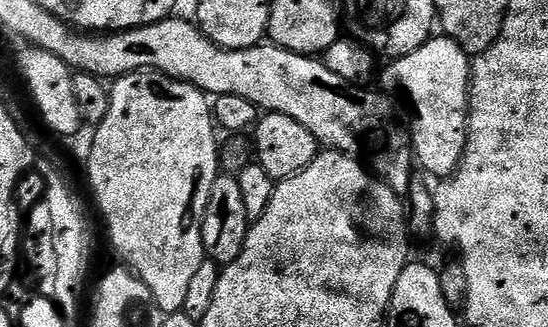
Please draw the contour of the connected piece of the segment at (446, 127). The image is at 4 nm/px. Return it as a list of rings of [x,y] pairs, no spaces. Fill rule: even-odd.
[[[432,36],[428,42],[421,48],[417,48],[413,52],[404,54],[402,58],[397,58],[386,63],[388,66],[383,70],[383,86],[381,85],[382,93],[390,96],[400,107],[401,105],[407,109],[407,114],[411,117],[409,121],[409,133],[411,135],[411,145],[413,147],[414,157],[428,170],[431,174],[436,174],[436,179],[442,180],[451,174],[454,174],[455,169],[461,164],[463,153],[467,147],[467,116],[471,113],[471,68],[473,65],[472,59],[469,57],[466,50],[462,50],[452,38],[446,36]]]

